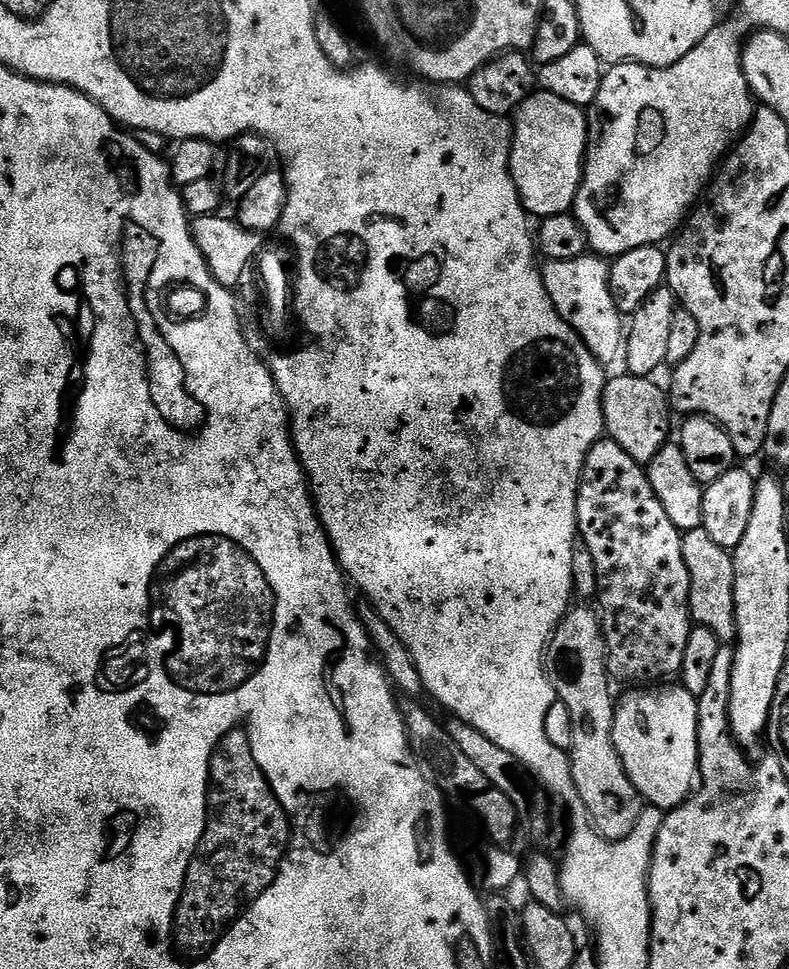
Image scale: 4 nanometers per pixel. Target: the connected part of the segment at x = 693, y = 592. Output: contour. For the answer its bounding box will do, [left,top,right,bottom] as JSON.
[682,526,736,646]

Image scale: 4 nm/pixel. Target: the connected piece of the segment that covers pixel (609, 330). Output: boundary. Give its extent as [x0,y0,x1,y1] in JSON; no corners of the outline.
[542,254,626,366]

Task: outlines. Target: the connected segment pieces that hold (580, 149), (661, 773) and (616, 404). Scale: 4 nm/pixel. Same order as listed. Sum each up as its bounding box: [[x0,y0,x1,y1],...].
[[510,90,590,217],[612,686,700,810],[602,374,673,466]]

